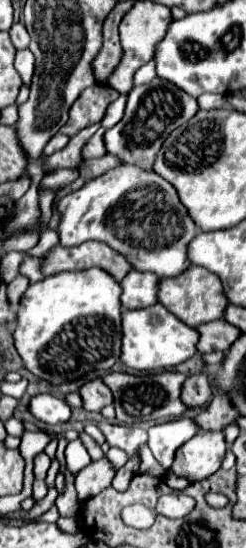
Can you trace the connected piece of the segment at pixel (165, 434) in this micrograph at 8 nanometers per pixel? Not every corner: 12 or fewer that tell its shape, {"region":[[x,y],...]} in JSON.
{"region":[[193,417],[151,427],[147,445],[169,471],[179,445],[199,431]]}

